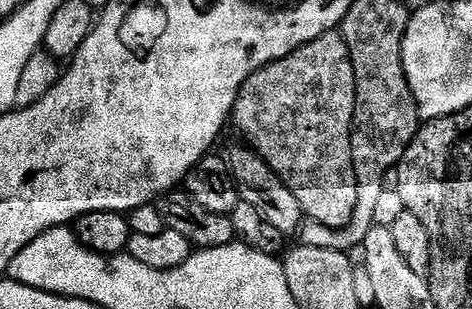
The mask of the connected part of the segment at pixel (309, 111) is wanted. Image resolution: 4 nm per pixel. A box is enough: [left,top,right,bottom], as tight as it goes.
[233,31,357,229]

